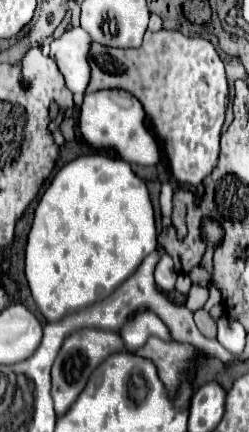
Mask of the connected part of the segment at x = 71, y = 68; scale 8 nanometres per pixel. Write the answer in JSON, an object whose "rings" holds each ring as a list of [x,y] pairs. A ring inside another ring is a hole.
{"rings":[[[70,28],[62,34],[62,38],[52,40],[50,58],[58,64],[60,72],[64,74],[66,86],[74,94],[76,106],[82,104],[84,90],[90,82],[90,64],[88,64],[88,52],[90,52],[90,34],[86,30]]]}

